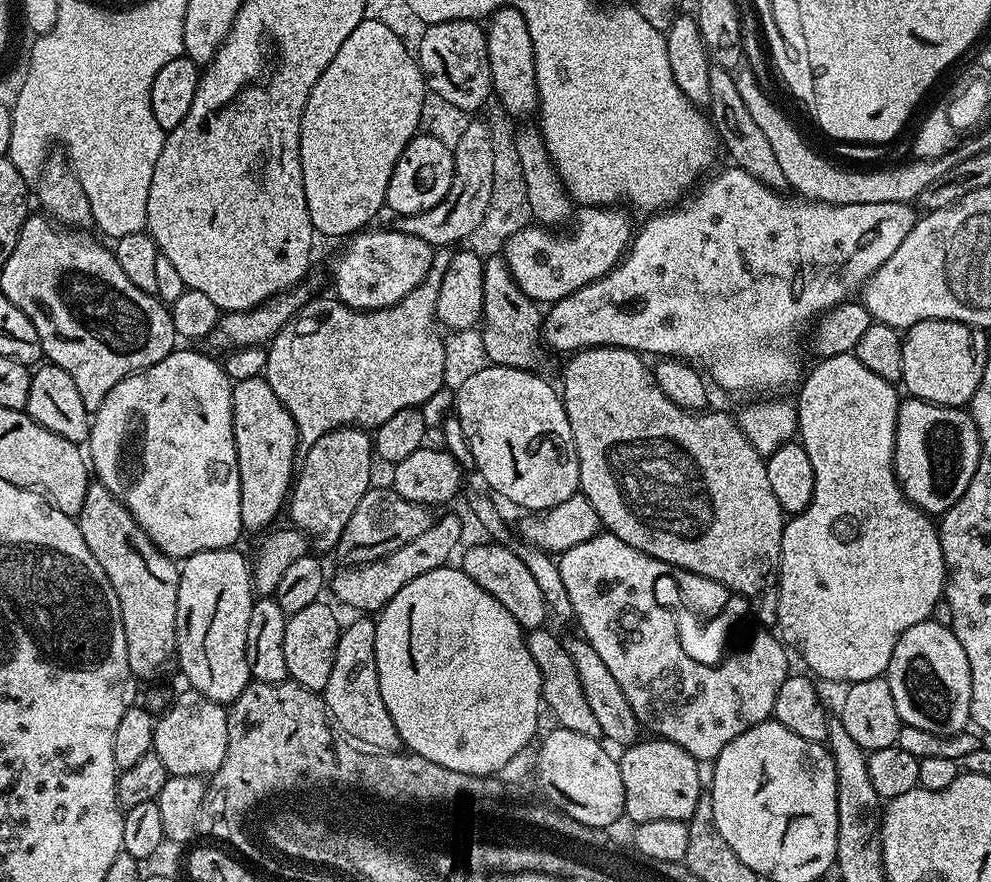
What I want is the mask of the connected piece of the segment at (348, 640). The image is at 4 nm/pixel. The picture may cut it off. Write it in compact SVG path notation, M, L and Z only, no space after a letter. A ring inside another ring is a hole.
M359 618L342 629L334 666L330 670L330 682L326 682L322 695L333 725L351 740L369 750L395 752L401 747L400 736L386 710L386 702L382 702L376 673L375 637L376 620L372 618Z

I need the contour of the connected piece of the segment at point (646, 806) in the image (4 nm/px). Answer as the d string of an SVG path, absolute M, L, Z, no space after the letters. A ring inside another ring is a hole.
M644 738L635 744L629 744L619 753L618 763L622 774L622 790L624 791L624 816L632 819L633 825L642 822L658 822L658 818L687 821L698 806L698 798L702 795L700 788L701 765L682 746L669 740Z

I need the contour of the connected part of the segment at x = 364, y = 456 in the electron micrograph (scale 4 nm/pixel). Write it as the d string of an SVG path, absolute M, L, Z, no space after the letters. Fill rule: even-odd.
M353 427L335 428L330 434L322 434L322 438L303 453L286 512L292 515L291 523L308 537L317 553L331 553L335 549L342 530L346 530L346 522L350 522L350 514L358 510L358 502L362 502L373 483L372 460L373 437L365 429Z

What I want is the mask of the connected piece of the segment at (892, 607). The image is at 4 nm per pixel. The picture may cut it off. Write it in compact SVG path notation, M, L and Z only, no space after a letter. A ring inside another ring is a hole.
M847 352L837 356L826 356L815 361L812 369L807 369L802 383L799 385L800 397L794 400L798 436L804 445L806 454L810 454L810 466L814 466L814 494L810 498L810 506L806 510L795 513L785 523L782 534L782 550L780 551L780 570L778 587L775 589L774 624L777 624L783 643L793 653L796 652L808 663L807 671L813 677L821 676L824 680L844 680L848 684L862 682L866 678L884 676L888 671L888 663L894 654L894 646L910 626L918 626L923 620L933 615L936 603L941 603L948 571L942 558L942 542L938 524L929 513L923 512L917 504L911 504L904 497L900 483L896 480L894 470L894 442L896 441L896 423L902 399L896 393L897 385L886 378L878 378L874 370L866 370L862 362L858 362L855 354Z

